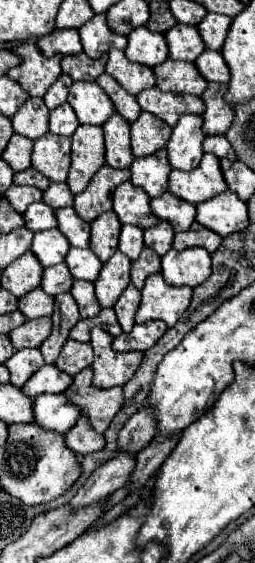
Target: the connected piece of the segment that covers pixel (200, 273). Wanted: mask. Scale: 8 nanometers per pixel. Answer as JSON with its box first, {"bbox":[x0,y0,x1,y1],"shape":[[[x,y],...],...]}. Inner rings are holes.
{"bbox":[162,247,210,287],"shape":[[[190,247],[190,249],[184,249],[184,251],[170,249],[162,257],[162,275],[164,275],[164,281],[168,285],[196,287],[196,285],[204,283],[210,277],[210,253],[204,247]]]}

